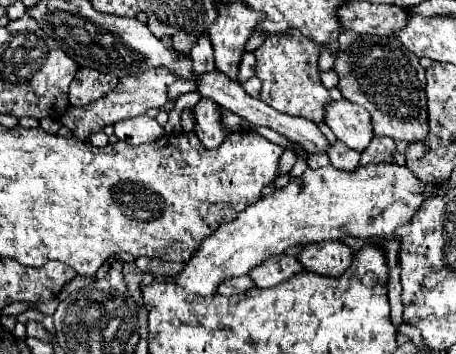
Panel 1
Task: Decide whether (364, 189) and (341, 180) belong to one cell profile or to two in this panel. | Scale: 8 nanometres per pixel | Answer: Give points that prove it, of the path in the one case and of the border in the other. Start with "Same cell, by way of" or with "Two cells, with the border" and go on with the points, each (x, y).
Same cell, by way of (353, 184)

